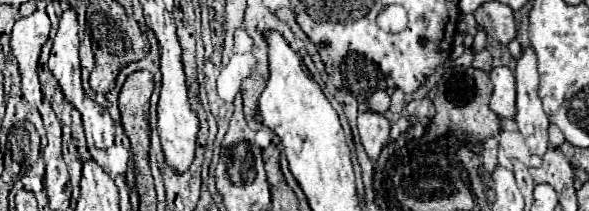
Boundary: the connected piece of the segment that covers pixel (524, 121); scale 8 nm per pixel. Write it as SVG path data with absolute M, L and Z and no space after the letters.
M526 49L516 67L516 123L532 155L544 155L548 149L550 119L538 97L538 71L532 49Z

